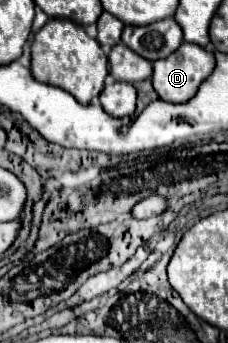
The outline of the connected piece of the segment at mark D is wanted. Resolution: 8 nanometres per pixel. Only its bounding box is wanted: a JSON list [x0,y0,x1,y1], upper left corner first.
[154,42,212,102]

